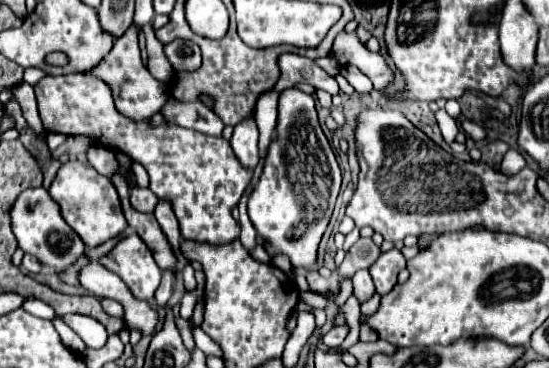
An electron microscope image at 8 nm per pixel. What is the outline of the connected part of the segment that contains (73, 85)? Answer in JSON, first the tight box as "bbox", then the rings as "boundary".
{"bbox":[35,74,253,242],"boundary":[[[93,74],[45,76],[35,84],[35,96],[47,132],[89,136],[97,146],[119,150],[143,164],[151,178],[149,188],[159,198],[173,202],[181,238],[207,242],[239,238],[239,224],[233,220],[231,208],[239,202],[253,172],[237,162],[227,140],[179,126],[149,128],[147,120],[133,122],[117,114],[109,86]]]}

